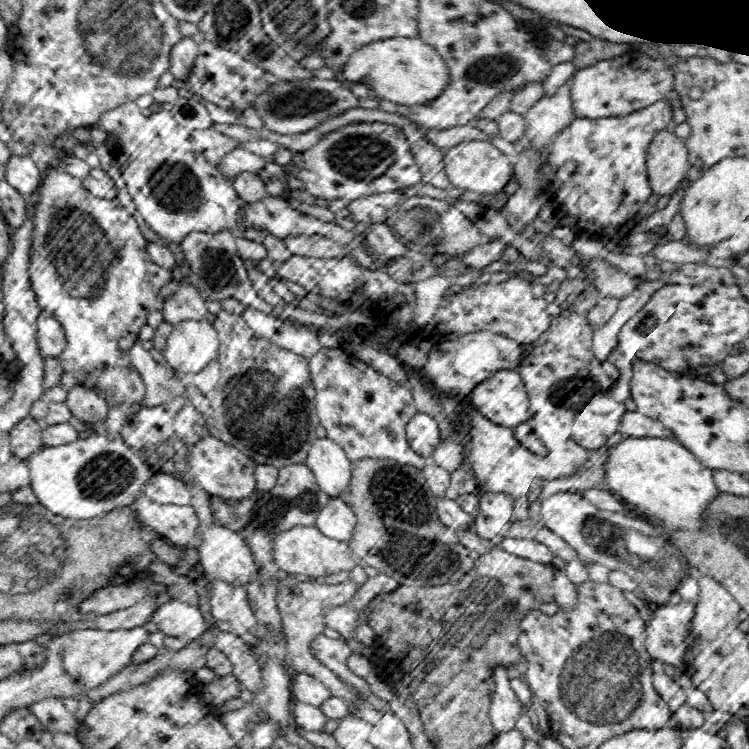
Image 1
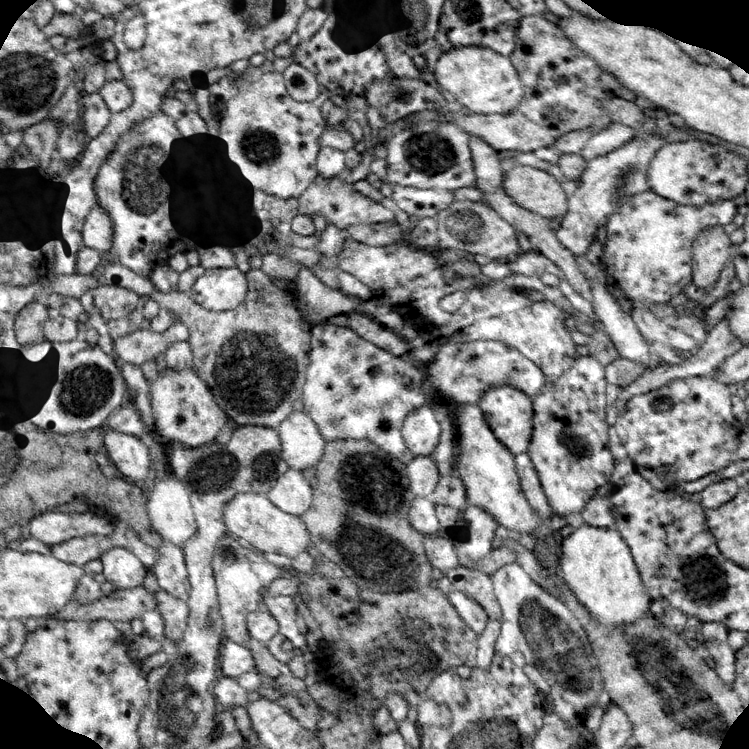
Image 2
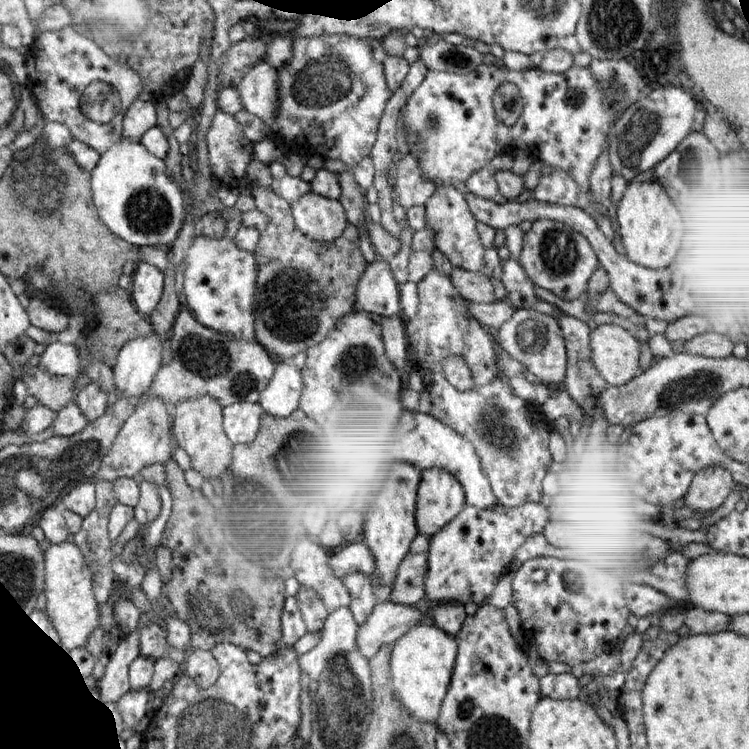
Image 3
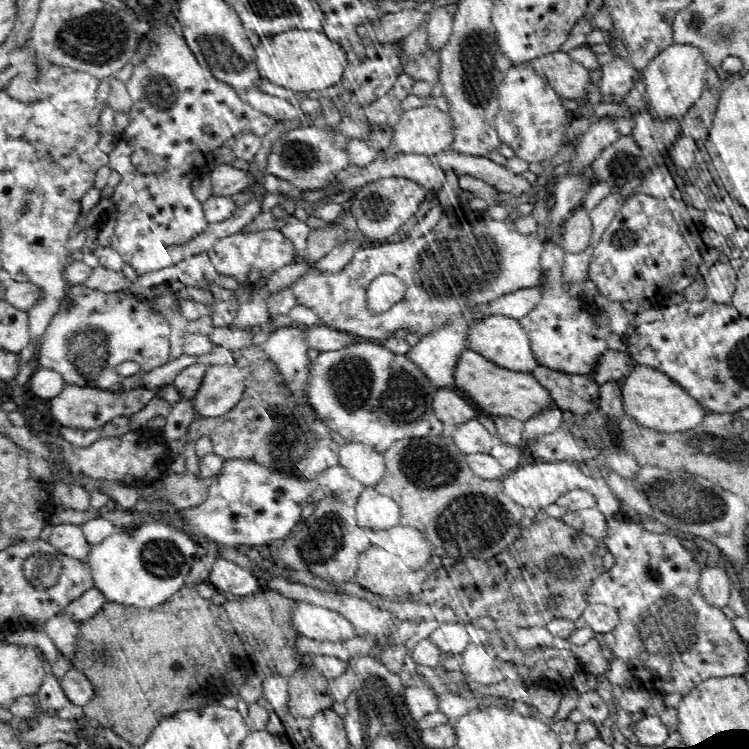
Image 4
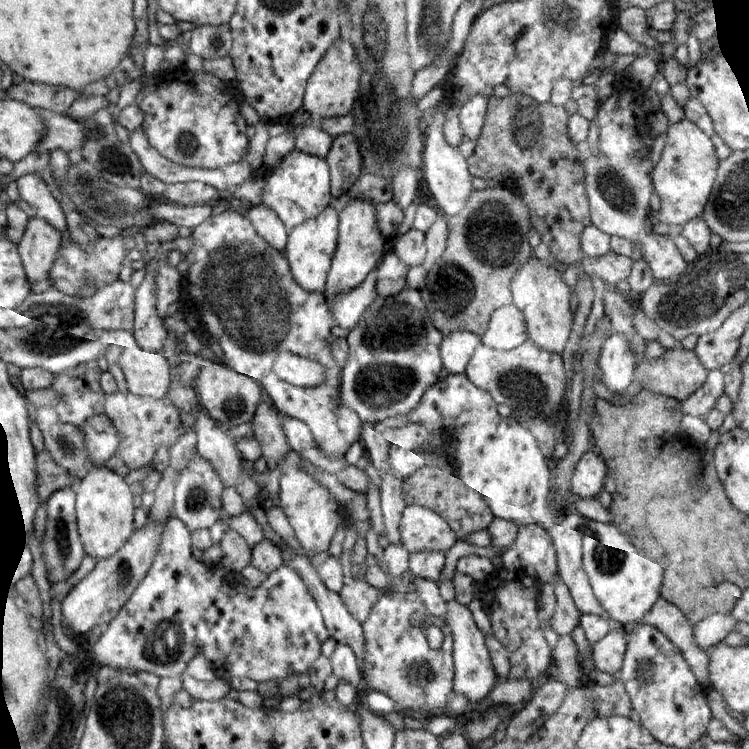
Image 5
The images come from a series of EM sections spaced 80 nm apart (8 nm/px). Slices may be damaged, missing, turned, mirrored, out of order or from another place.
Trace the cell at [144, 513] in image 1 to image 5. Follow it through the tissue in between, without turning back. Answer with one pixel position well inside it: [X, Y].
[586, 479]

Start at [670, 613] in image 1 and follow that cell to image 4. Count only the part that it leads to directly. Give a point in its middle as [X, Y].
[714, 583]

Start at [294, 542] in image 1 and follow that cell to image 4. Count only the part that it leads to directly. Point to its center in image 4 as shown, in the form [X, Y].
[390, 571]

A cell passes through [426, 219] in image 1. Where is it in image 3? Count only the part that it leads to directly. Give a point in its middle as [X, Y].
[535, 339]

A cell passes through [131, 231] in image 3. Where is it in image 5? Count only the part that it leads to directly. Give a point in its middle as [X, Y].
[624, 574]

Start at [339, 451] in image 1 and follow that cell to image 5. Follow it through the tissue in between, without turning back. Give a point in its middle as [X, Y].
[452, 350]

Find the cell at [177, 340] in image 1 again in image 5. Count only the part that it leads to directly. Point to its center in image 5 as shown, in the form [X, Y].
[421, 528]

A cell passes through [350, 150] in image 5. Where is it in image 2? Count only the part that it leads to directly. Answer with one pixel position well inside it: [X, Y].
[530, 480]

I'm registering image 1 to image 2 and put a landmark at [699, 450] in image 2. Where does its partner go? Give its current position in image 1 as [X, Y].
[709, 334]

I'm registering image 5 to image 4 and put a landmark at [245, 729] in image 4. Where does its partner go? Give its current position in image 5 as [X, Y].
[729, 430]

